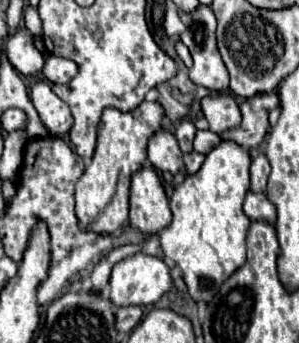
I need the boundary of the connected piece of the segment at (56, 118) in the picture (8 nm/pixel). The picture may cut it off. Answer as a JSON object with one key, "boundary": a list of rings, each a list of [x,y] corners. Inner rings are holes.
{"boundary":[[[37,82],[31,88],[31,100],[43,120],[43,124],[47,126],[47,130],[53,136],[63,136],[65,132],[69,132],[71,128],[71,110],[69,106],[51,90],[51,86],[47,82]]]}

